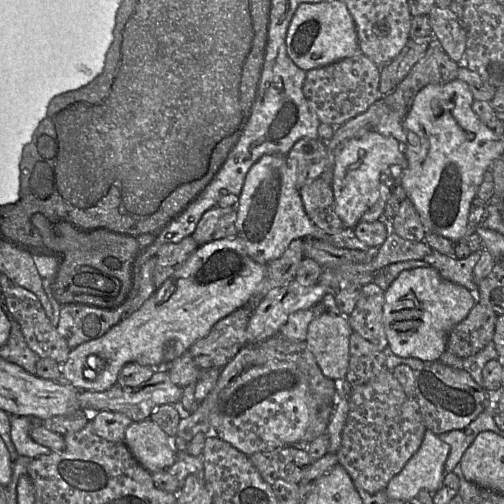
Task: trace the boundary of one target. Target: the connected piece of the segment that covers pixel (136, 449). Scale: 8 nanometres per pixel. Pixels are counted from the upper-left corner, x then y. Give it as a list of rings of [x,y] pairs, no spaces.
[[[151,419],[132,422],[126,430],[125,444],[150,473],[167,470],[176,460],[171,437]]]

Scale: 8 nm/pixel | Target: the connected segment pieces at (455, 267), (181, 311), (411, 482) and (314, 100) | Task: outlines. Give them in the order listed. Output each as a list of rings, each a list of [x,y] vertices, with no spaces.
[[[432,250],[423,261],[438,270],[447,280],[468,289],[476,298],[478,296],[478,286],[475,283],[473,270],[480,259],[480,255],[481,251],[474,251],[467,258],[459,260],[453,256],[447,256]]]
[[[238,237],[214,240],[199,246],[181,268],[168,278],[137,311],[112,326],[104,335],[72,349],[67,360],[61,365],[63,381],[78,390],[105,391],[118,383],[119,373],[127,363],[136,362],[153,367],[155,370],[165,369],[164,349],[167,343],[178,342],[183,346],[184,352],[189,351],[192,345],[205,337],[219,320],[249,304],[263,282],[265,272],[266,266],[253,261],[246,254]]]
[[[426,430],[419,449],[389,481],[387,498],[406,502],[416,498],[423,489],[435,493],[442,486],[449,451],[447,443]]]
[[[362,53],[306,72],[303,93],[321,123],[334,128],[365,112],[380,98],[381,68]]]

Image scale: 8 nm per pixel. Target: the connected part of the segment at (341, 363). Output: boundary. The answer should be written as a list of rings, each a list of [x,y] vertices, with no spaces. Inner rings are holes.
[[[329,312],[321,313],[308,326],[305,342],[323,374],[334,381],[345,379],[349,366],[349,340],[351,333],[352,328],[346,316]]]

